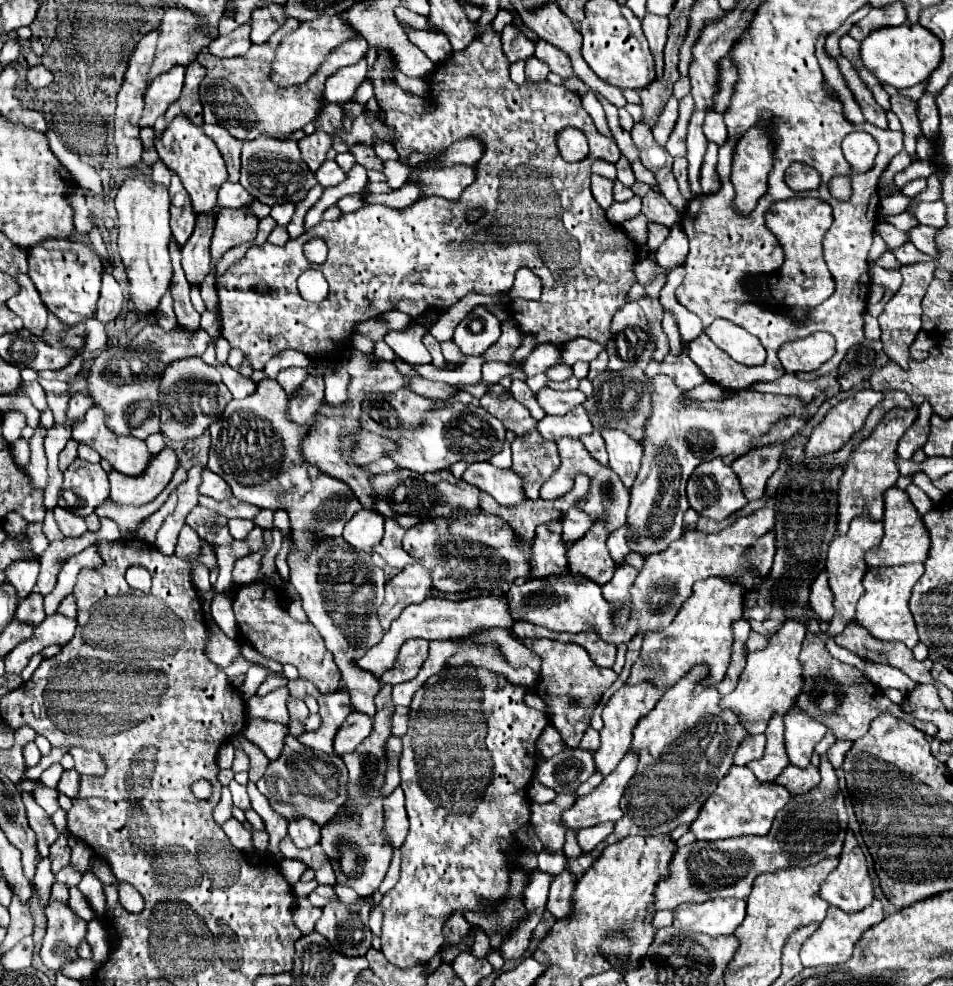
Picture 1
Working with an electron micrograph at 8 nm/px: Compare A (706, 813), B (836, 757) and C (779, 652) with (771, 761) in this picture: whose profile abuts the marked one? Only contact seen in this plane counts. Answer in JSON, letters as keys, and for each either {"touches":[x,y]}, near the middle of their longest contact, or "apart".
{"A":{"touches":[756,777]},"B":"apart","C":{"touches":[771,718]}}

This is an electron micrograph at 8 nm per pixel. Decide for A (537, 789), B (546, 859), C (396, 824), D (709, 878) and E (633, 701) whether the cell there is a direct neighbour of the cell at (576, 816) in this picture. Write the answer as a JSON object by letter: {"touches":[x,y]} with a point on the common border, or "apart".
{"A":"apart","B":"apart","C":"apart","D":"apart","E":{"touches":[618,763]}}

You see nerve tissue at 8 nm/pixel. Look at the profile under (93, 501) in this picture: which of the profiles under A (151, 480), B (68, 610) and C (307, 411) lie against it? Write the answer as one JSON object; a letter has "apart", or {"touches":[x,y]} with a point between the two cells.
{"A":{"touches":[109,485]},"B":"apart","C":"apart"}

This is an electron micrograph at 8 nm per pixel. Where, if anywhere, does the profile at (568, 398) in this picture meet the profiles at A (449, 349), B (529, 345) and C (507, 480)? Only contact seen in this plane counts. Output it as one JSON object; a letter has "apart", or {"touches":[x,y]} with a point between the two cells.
{"A":"apart","B":"apart","C":"apart"}

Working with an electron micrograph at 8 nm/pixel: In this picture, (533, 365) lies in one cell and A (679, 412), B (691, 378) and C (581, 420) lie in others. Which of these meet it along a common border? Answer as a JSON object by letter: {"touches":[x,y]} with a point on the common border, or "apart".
{"A":"apart","B":"apart","C":"apart"}

